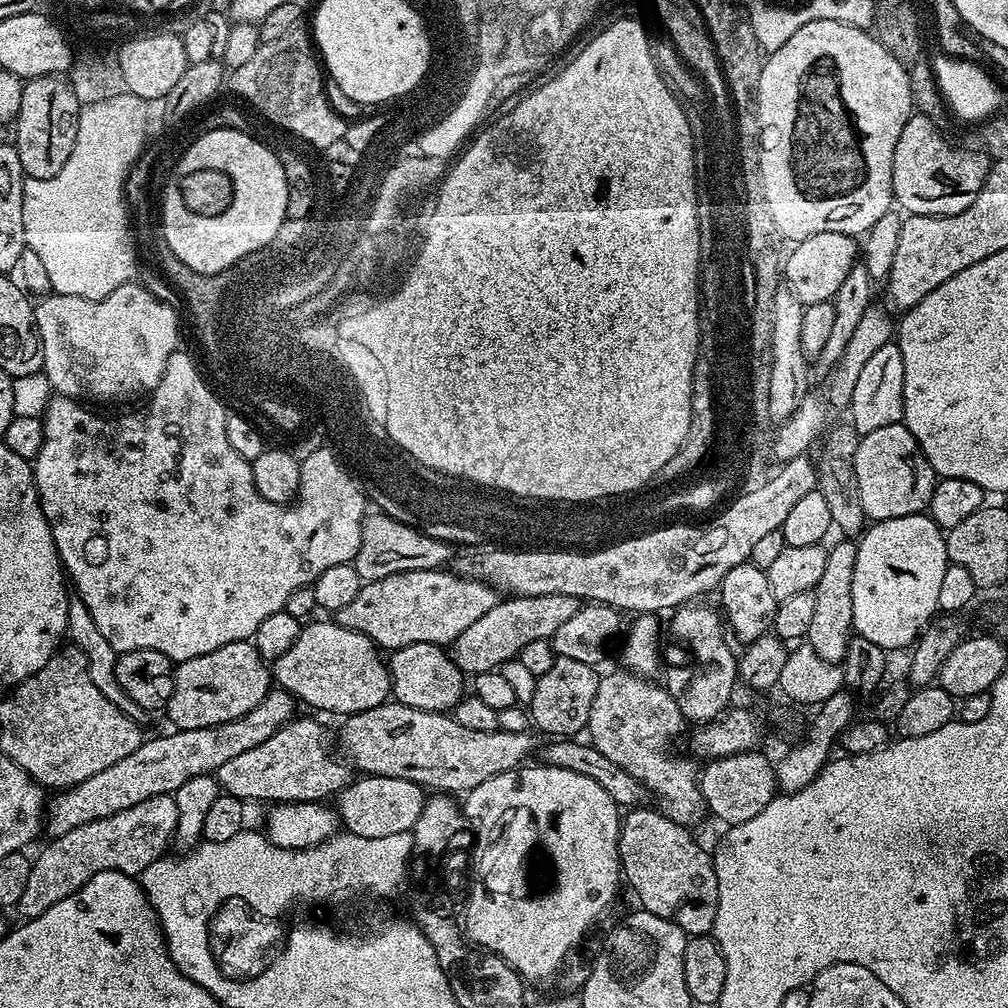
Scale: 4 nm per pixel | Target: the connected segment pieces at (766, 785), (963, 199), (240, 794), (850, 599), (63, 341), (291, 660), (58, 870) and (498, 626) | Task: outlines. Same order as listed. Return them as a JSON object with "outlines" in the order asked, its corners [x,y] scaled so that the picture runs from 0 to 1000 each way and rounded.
{"outlines":[[[[747,744],[736,748],[724,748],[720,752],[701,755],[694,762],[694,783],[698,801],[718,816],[718,819],[744,815],[748,808],[760,804],[760,800],[772,789],[770,758],[757,750],[757,745]]],[[[907,113],[899,125],[895,125],[891,145],[887,145],[885,192],[888,201],[907,214],[954,212],[954,208],[970,196],[970,188],[974,188],[976,178],[980,176],[982,158],[979,152],[943,143],[929,128],[929,122],[924,115]]],[[[300,710],[291,712],[285,718],[281,718],[275,726],[268,728],[268,732],[264,732],[264,736],[260,736],[260,740],[252,740],[248,744],[243,744],[242,747],[235,748],[229,756],[223,756],[221,760],[216,760],[216,764],[212,769],[214,775],[218,777],[219,783],[225,789],[243,796],[270,794],[266,796],[271,799],[312,798],[324,795],[336,788],[347,777],[346,759],[336,749],[333,751],[329,747],[329,738],[331,742],[330,727],[328,730],[315,715],[309,714],[306,710]]],[[[833,534],[829,541],[824,541],[819,550],[819,563],[812,581],[806,584],[808,589],[808,610],[804,616],[804,625],[800,632],[801,642],[812,649],[812,653],[819,653],[819,657],[833,659],[839,649],[839,641],[847,629],[845,610],[847,609],[847,558],[851,554],[850,537],[845,534]]],[[[128,280],[117,284],[109,292],[105,292],[105,296],[100,298],[86,298],[85,296],[77,296],[69,292],[62,292],[61,294],[49,292],[37,297],[34,305],[36,307],[36,326],[40,328],[40,338],[44,348],[42,371],[50,379],[53,390],[61,393],[69,393],[80,399],[91,399],[87,397],[123,397],[126,393],[137,392],[138,389],[143,389],[142,391],[151,390],[165,367],[165,359],[169,355],[169,351],[173,351],[177,347],[178,341],[175,340],[179,337],[179,317],[175,314],[173,308],[175,306],[170,301],[158,298],[139,280]]],[[[311,614],[303,618],[296,633],[292,633],[292,641],[288,641],[288,645],[284,645],[280,653],[272,656],[273,678],[283,683],[299,699],[307,698],[317,706],[334,706],[337,712],[344,712],[352,706],[367,704],[382,697],[389,685],[389,672],[385,669],[382,652],[377,652],[380,651],[378,644],[373,642],[370,635],[363,633],[363,629],[355,629],[343,621],[334,619],[332,614],[321,614],[325,615]]],[[[174,789],[154,790],[145,792],[145,796],[137,796],[137,800],[129,800],[129,804],[85,815],[85,819],[77,819],[55,830],[48,835],[52,837],[46,838],[34,849],[26,884],[17,895],[15,904],[21,905],[24,911],[46,907],[54,895],[62,895],[62,891],[73,887],[89,870],[101,863],[117,863],[127,869],[138,870],[149,855],[160,852],[168,844],[167,836],[172,836],[176,819]]],[[[562,589],[504,591],[482,605],[482,609],[474,613],[474,617],[468,618],[463,625],[458,625],[458,629],[454,629],[454,633],[446,641],[448,656],[461,669],[493,666],[503,655],[513,654],[518,641],[531,637],[533,633],[547,635],[554,621],[560,620],[576,602],[576,596]]]]}

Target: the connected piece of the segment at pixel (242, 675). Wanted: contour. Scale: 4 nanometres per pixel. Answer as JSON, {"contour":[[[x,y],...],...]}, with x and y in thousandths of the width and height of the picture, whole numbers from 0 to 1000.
{"contour":[[[245,635],[228,637],[224,641],[216,641],[216,645],[208,649],[174,660],[165,709],[175,724],[192,724],[228,716],[252,704],[252,700],[264,692],[271,679],[267,660],[258,652],[253,639]]]}

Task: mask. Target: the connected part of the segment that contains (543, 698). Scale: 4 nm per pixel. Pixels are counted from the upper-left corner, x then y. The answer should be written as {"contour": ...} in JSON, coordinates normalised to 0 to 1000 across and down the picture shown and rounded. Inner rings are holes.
{"contour":[[[553,651],[550,661],[546,661],[542,669],[532,672],[526,707],[533,727],[541,726],[544,732],[571,732],[582,723],[585,700],[589,697],[589,688],[593,688],[595,671],[591,666],[581,657]]]}

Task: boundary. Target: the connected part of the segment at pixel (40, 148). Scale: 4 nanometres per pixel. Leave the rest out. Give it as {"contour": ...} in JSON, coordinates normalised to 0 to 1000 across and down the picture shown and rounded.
{"contour":[[[60,73],[39,75],[27,80],[22,89],[22,105],[14,120],[14,142],[22,169],[29,179],[54,177],[54,173],[65,165],[69,149],[73,149],[73,137],[77,137],[75,111],[80,96],[63,78]]]}

